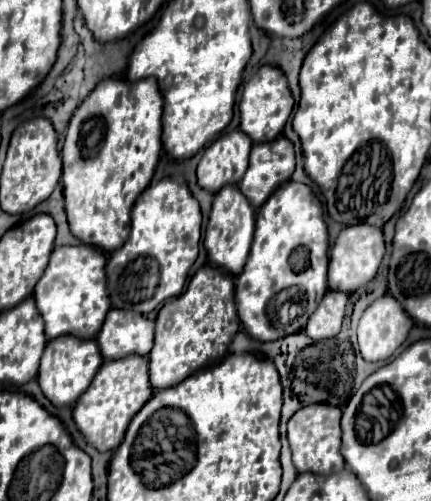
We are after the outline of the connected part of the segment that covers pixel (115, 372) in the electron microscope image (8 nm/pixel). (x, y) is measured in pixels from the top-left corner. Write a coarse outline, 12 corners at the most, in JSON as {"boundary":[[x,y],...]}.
{"boundary":[[146,357],[104,361],[74,407],[98,451],[152,393]]}

